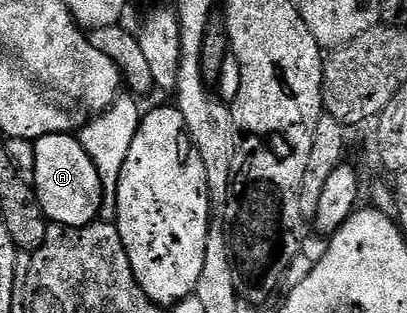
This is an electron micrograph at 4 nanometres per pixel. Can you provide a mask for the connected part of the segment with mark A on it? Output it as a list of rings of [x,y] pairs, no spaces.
[[[74,133],[41,136],[34,139],[33,149],[37,156],[37,172],[33,183],[35,195],[48,223],[81,228],[96,221],[103,203],[101,176],[78,137]]]

